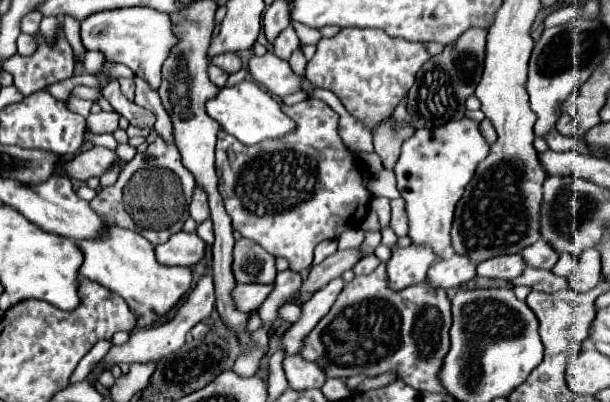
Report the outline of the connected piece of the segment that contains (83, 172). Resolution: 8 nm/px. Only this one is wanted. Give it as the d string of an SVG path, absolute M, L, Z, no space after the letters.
M96 146L96 148L92 148L92 150L86 150L86 152L74 156L72 160L66 160L66 162L62 164L62 168L66 170L68 176L86 182L86 180L92 178L92 176L100 178L106 170L110 170L112 164L124 166L126 162L120 160L120 158L116 156L116 152Z

